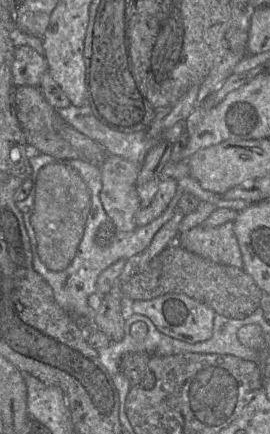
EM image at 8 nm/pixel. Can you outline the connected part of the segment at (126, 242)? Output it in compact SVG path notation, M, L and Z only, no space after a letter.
M33 151L30 156L32 167L32 188L29 195L16 205L23 213L24 223L30 239L33 255L34 269L52 287L54 297L58 305L69 313L79 326L88 325L89 330L94 328L95 312L88 304L88 297L97 292L96 284L99 275L110 265L120 259L128 260L135 255L141 254L151 243L154 235L166 224L178 210L179 199L183 193L189 192L198 198L199 201L209 202L216 208L229 208L240 212L250 204L245 200L226 200L221 194L204 190L198 181L190 176L190 169L187 161L168 162L161 170L160 180L173 178L178 182L177 193L169 203L166 210L150 223L144 226L136 226L129 232L116 230L113 241L106 247L98 246L95 241L95 234L101 224L109 220L100 200L102 187L100 164L94 164L85 159L57 160L50 155Z

